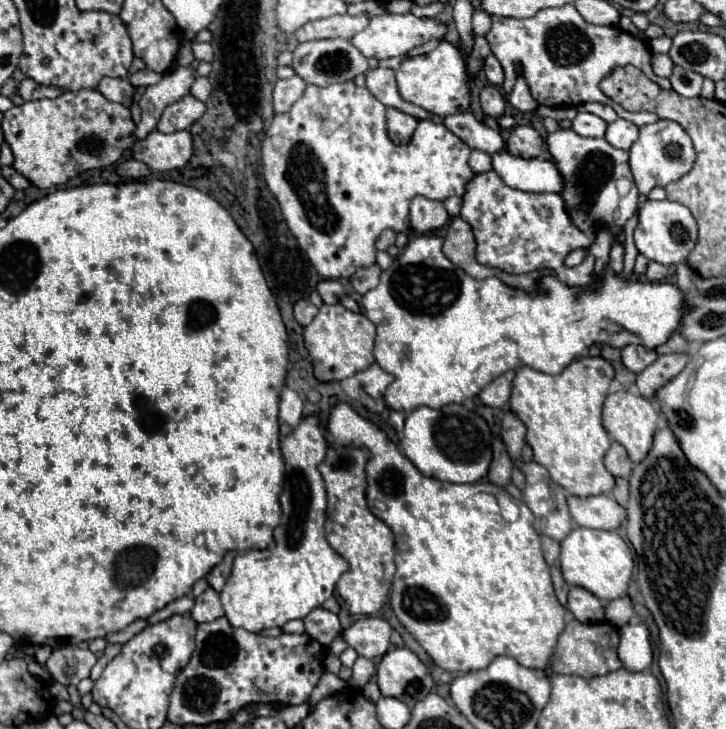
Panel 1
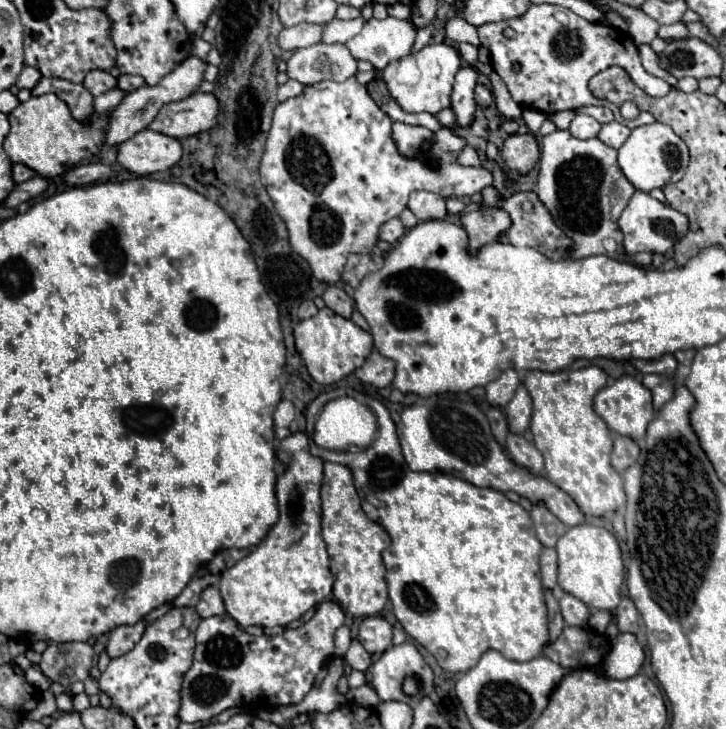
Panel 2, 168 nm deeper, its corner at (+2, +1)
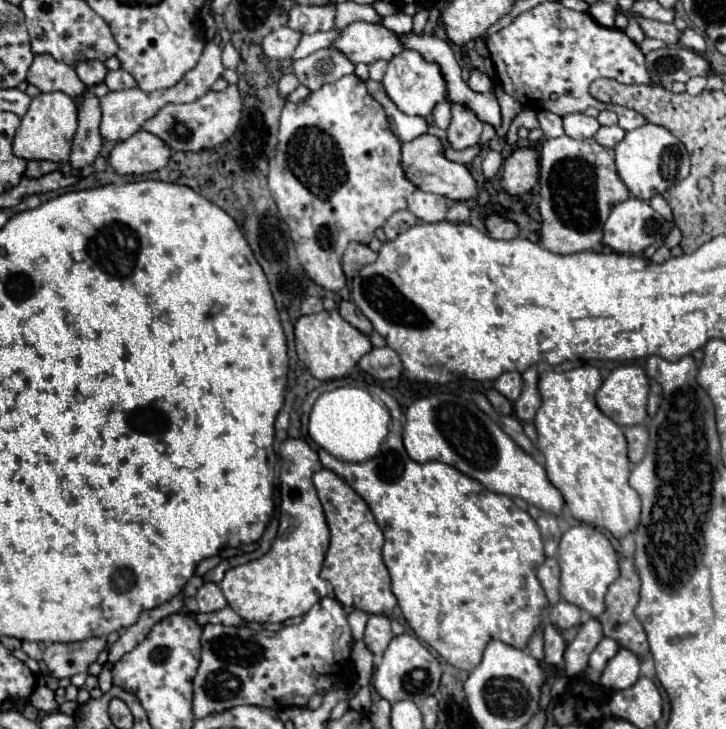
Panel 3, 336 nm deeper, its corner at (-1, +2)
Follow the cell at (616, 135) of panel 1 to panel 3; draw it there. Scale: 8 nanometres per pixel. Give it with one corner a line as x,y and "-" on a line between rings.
613,124
613,126
601,126
599,132
595,134
595,140
601,146
605,146
605,148
615,148
623,138
625,138
625,130
621,126
617,126
617,124

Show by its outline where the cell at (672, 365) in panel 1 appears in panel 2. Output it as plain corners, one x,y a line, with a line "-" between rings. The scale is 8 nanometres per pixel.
644,375
642,379
644,387
648,387
652,391
652,399
654,399
654,409
658,411
674,393
674,381
662,375

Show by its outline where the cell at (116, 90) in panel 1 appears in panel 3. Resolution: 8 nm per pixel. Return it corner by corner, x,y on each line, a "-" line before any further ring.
93,60
93,62
79,62
77,66
75,66
75,72
77,72
77,76
79,76
79,80
85,84
85,86
97,86
97,84
101,84
101,82
105,82
105,76
107,76
107,66
103,64
103,62
97,62
97,60

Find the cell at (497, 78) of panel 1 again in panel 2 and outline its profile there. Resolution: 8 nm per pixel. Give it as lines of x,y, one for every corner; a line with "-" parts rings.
492,71
490,75
490,83
492,83
492,93
494,93
494,103
498,107
498,111
506,117
506,119
522,119
522,107
518,107
518,103
514,103
514,99
510,97
510,93
506,91
506,85
502,83
502,79

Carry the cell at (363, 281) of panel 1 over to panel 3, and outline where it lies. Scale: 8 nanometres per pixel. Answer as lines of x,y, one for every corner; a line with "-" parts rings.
351,242
343,254
343,272
349,280
357,278
363,266
377,260
377,252
373,252
369,246
363,246
359,242

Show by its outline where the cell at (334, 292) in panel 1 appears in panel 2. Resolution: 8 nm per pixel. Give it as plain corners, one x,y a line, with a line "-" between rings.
330,285
330,287
324,291
322,299
326,301
326,307
330,307
334,313
342,315
344,319
350,319
352,311
354,311
354,301
344,293
344,289
340,289
340,287
336,287
336,285

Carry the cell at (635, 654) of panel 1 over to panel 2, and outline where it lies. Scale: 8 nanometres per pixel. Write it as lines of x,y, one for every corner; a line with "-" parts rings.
620,633
616,639
612,639
606,663
602,663
602,671
604,675
610,675
610,679
624,681
640,673
642,661
644,661
644,651
638,645
636,637
630,633

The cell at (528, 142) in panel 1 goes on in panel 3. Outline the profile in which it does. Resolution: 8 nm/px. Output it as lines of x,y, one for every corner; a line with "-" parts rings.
517,146
503,164
501,186
509,194
525,194
539,180
539,158
533,148

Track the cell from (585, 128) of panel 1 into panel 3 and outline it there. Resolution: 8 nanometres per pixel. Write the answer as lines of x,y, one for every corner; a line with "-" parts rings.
567,114
563,116
563,124
565,124
565,134
575,140
593,138
601,128
601,124
595,118
589,118
585,114

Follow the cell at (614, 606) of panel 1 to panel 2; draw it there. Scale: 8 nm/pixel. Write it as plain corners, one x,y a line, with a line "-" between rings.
596,611
596,613
592,613
590,619
588,619
588,625
590,625
594,631
598,631
598,633
604,633
606,627
608,627
608,623
610,623
610,613
608,613
608,611

